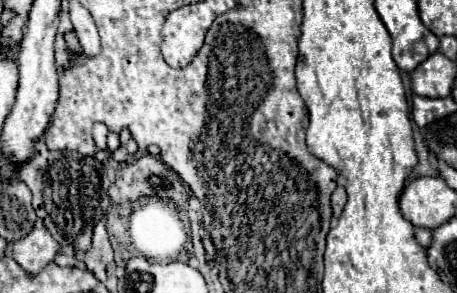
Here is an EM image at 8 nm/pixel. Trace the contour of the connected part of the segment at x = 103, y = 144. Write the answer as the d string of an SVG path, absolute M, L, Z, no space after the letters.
M95 123L92 128L92 135L96 145L103 150L107 149L108 129L103 123Z

